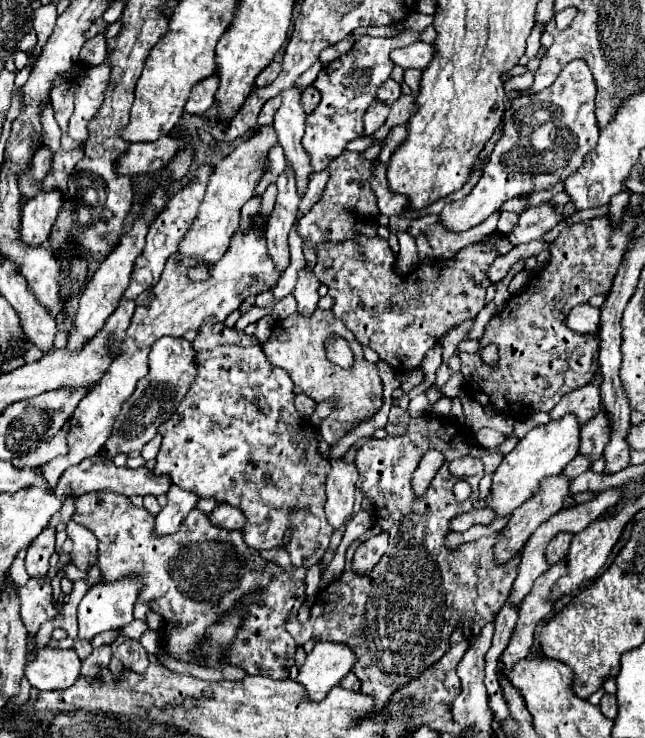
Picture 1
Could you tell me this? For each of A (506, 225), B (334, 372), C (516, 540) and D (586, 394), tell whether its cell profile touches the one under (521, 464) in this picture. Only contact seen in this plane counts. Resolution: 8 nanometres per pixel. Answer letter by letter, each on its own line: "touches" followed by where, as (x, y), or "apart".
A: apart
B: apart
C: touches (535, 493)
D: touches (568, 413)

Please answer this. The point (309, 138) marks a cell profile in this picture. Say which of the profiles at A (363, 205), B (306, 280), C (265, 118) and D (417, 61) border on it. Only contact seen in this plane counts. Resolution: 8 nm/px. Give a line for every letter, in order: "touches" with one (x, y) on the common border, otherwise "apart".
A: touches (336, 157)
B: apart
C: apart
D: touches (399, 48)

